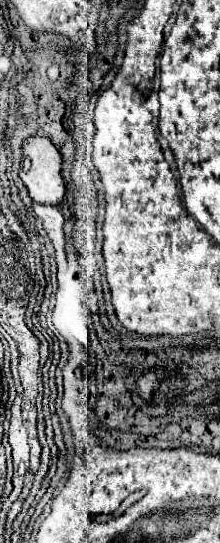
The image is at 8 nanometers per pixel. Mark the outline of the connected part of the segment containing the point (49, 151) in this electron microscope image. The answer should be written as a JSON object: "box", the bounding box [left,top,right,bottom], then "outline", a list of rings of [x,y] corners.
{"box":[20,136,66,204],"outline":[[[30,136],[22,144],[22,170],[20,180],[28,188],[28,194],[38,204],[60,204],[66,188],[60,176],[62,156],[50,138]]]}

